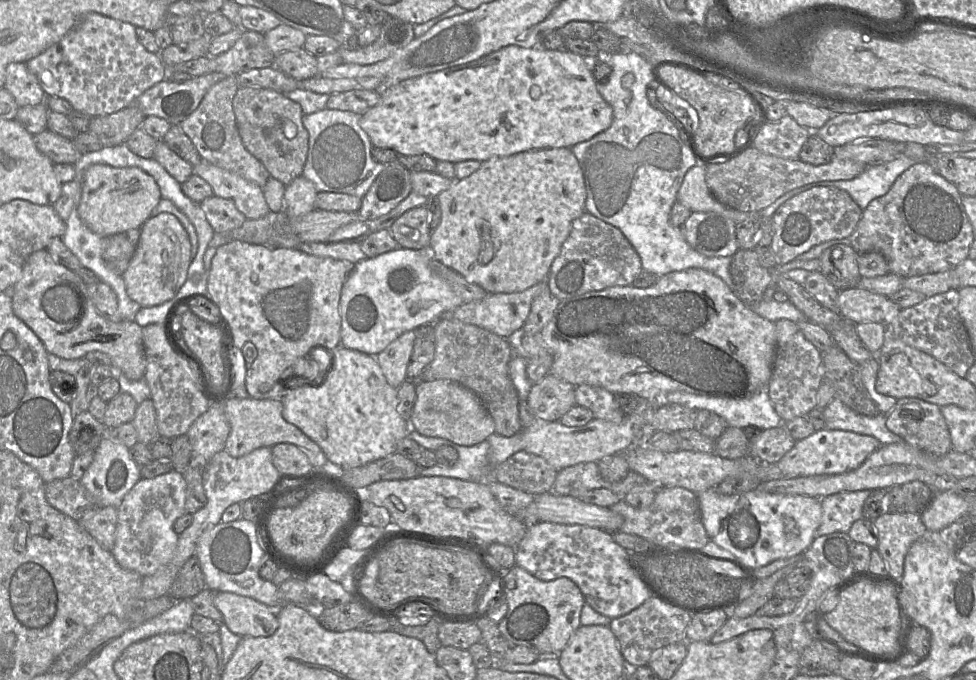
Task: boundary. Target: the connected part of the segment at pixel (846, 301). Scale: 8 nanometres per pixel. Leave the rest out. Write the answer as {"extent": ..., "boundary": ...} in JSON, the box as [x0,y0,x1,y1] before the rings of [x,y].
{"extent":[839,287,901,324],"boundary":[[[854,287],[839,291],[839,314],[852,323],[891,324],[901,309],[890,297]]]}

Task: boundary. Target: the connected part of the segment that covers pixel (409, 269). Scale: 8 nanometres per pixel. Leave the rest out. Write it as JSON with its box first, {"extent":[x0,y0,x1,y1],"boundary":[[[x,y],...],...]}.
{"extent":[339,246,462,355],"boundary":[[[429,246],[426,249],[399,247],[376,257],[365,258],[350,266],[350,272],[343,284],[339,312],[341,316],[341,345],[369,355],[378,355],[392,341],[406,331],[424,324],[434,324],[439,318],[450,315],[462,300],[450,286],[431,268],[433,261]]]}

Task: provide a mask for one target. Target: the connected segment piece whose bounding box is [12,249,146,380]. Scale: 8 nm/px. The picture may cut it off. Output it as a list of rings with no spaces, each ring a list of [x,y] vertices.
[[[47,249],[29,255],[14,289],[14,315],[36,334],[47,353],[63,359],[83,359],[89,352],[100,351],[110,357],[112,368],[120,370],[128,379],[144,377],[146,355],[142,327],[135,321],[105,319],[95,308],[88,286],[75,271],[55,262]]]

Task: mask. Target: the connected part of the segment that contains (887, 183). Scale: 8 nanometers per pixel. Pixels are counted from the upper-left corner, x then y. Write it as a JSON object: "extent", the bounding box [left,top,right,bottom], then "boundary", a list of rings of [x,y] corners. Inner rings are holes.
{"extent":[759,155,927,223],"boundary":[[[901,155],[887,163],[868,164],[861,174],[851,180],[820,181],[795,188],[759,212],[761,223],[762,220],[770,220],[776,210],[793,196],[815,187],[835,187],[843,190],[861,210],[865,210],[873,199],[884,196],[904,171],[916,163],[923,162],[927,162],[927,159],[914,160]]]}

